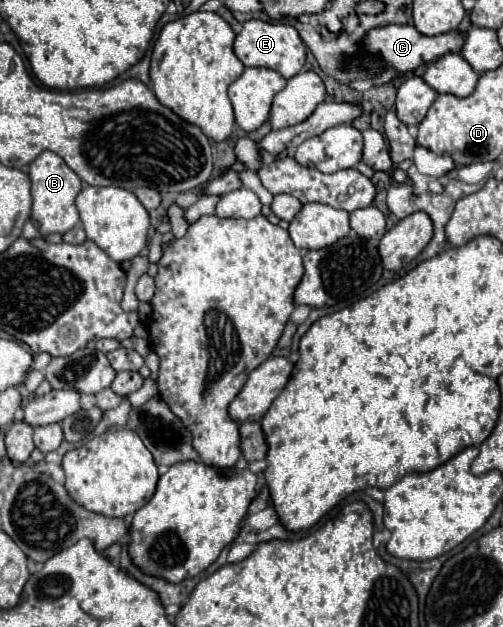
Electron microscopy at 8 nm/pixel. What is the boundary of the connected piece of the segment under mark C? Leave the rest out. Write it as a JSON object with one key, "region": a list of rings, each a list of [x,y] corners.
{"region":[[[412,25],[378,27],[378,29],[368,31],[366,39],[364,39],[364,51],[368,55],[382,55],[386,67],[396,69],[396,77],[404,75],[404,73],[408,73],[408,71],[412,71],[420,65],[432,63],[432,61],[436,61],[438,57],[442,57],[450,51],[460,51],[462,45],[464,45],[464,33],[460,33],[460,31],[448,31],[448,33],[442,33],[442,35],[428,37],[428,35],[418,33],[416,27],[412,27]]]}

